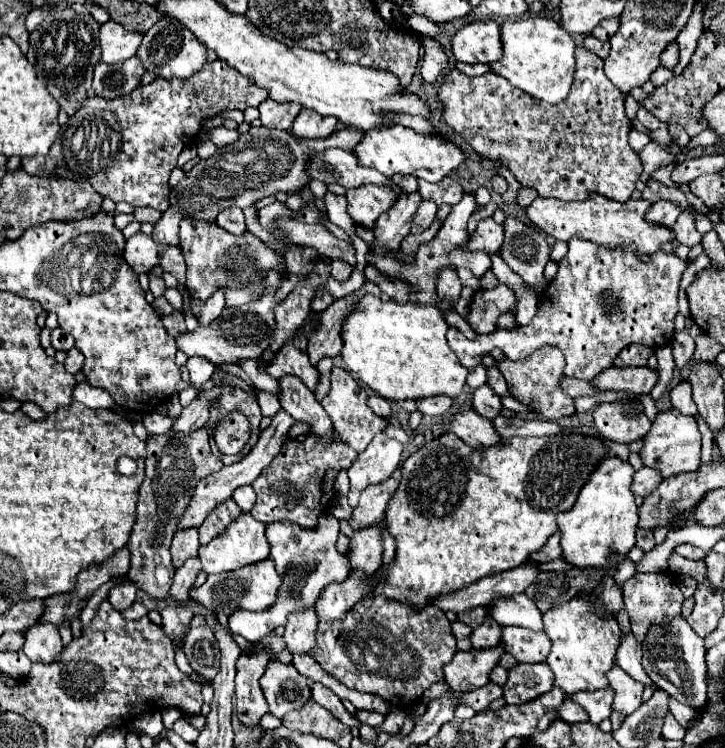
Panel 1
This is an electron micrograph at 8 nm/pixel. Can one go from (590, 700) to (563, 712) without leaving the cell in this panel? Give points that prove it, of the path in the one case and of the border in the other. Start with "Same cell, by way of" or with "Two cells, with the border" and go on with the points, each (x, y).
Two cells, with the border (570, 697), (575, 703), (577, 703), (577, 705), (580, 705), (587, 712), (588, 720)

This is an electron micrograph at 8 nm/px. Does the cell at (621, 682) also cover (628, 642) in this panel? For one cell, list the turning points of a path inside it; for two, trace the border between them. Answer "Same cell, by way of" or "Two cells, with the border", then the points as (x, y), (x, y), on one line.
Two cells, with the border (616, 664), (619, 665), (619, 667), (621, 667), (623, 671), (630, 673), (637, 681), (643, 682), (643, 685), (646, 686)

